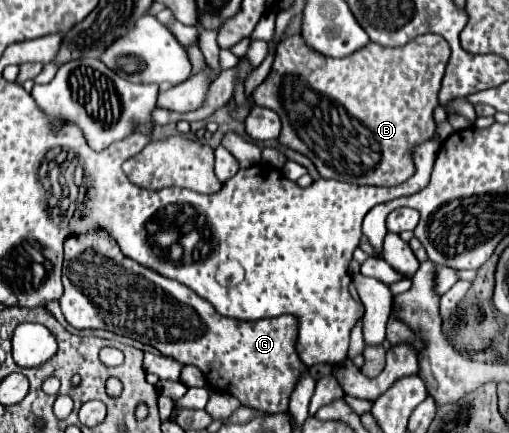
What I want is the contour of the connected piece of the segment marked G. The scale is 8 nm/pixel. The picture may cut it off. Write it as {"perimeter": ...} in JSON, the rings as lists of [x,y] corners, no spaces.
{"perimeter":[[[89,229],[85,235],[71,235],[63,245],[63,295],[59,299],[61,311],[69,325],[75,329],[105,329],[123,337],[137,339],[145,345],[155,347],[161,355],[175,359],[181,365],[195,365],[209,389],[229,393],[241,401],[241,405],[263,411],[263,413],[285,413],[289,397],[295,389],[299,373],[307,371],[295,351],[297,341],[297,319],[291,315],[281,315],[275,319],[261,319],[255,323],[245,323],[237,319],[223,317],[215,307],[197,297],[193,291],[177,281],[161,277],[137,261],[121,255],[117,241],[105,229]]]}

